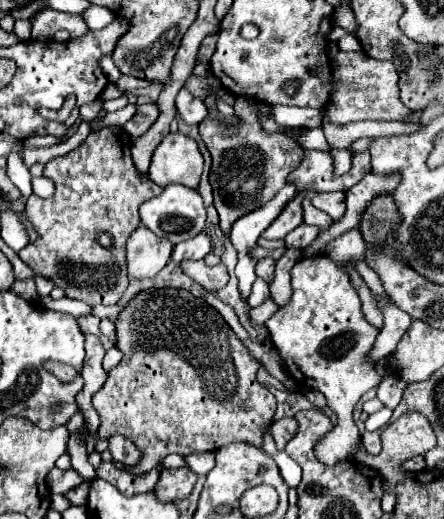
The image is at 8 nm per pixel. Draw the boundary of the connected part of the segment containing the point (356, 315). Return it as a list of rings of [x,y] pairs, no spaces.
[[[328,256],[300,258],[290,274],[292,298],[266,322],[266,328],[270,328],[270,340],[296,384],[322,392],[326,396],[326,406],[338,414],[338,424],[332,428],[332,432],[316,440],[316,458],[324,466],[358,462],[356,454],[362,444],[358,428],[352,420],[352,410],[362,394],[382,382],[382,376],[376,372],[376,364],[368,360],[378,328],[364,320],[356,290],[352,288],[348,276],[344,276],[344,272],[340,272],[340,268],[336,268]]]

